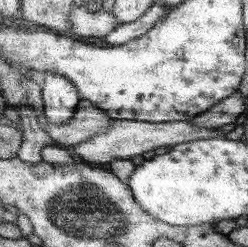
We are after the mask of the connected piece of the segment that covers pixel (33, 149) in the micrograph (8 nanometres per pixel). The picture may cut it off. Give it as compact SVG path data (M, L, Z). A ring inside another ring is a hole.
M22 108L20 112L20 118L16 118L20 122L20 126L24 128L24 146L20 150L20 156L24 162L28 164L42 164L42 148L44 146L54 146L54 138L44 132L38 124L38 116L34 114L34 110L28 108Z

